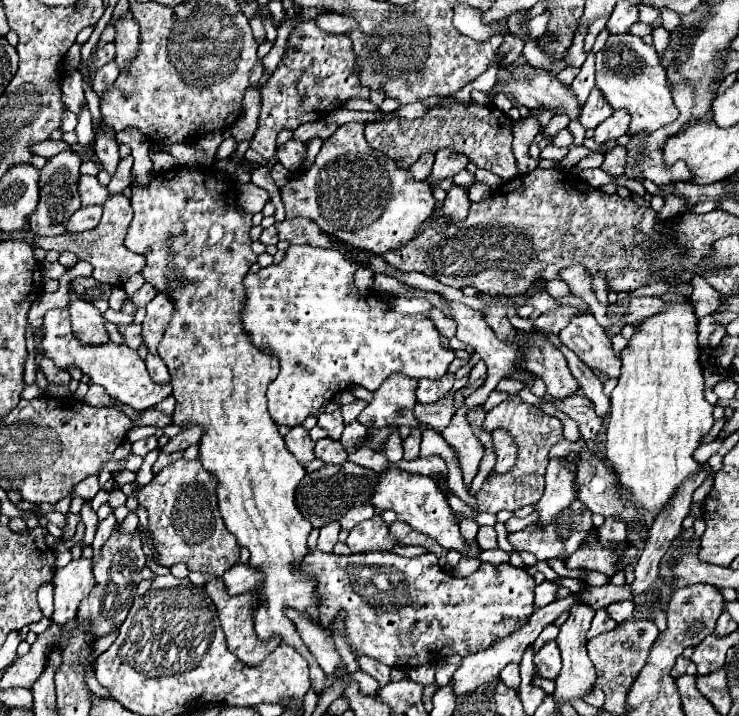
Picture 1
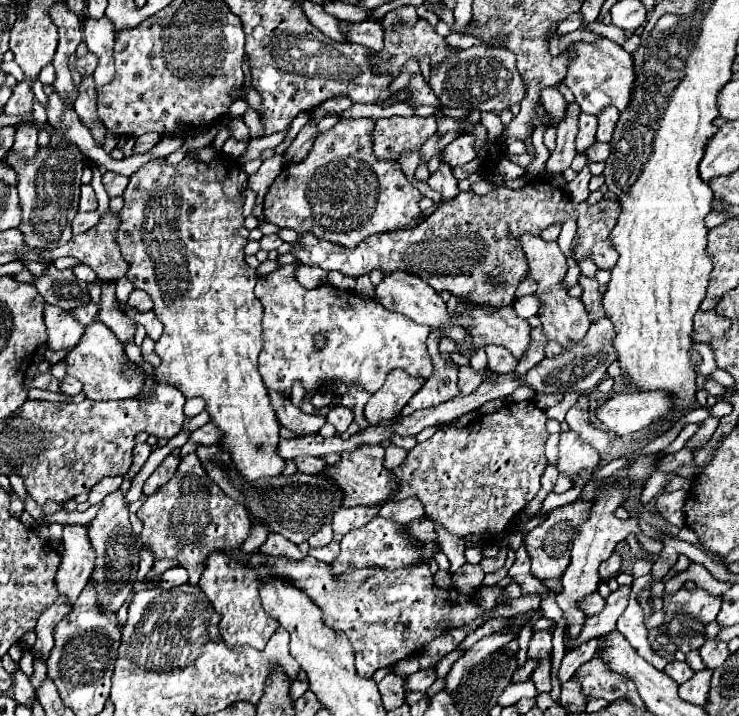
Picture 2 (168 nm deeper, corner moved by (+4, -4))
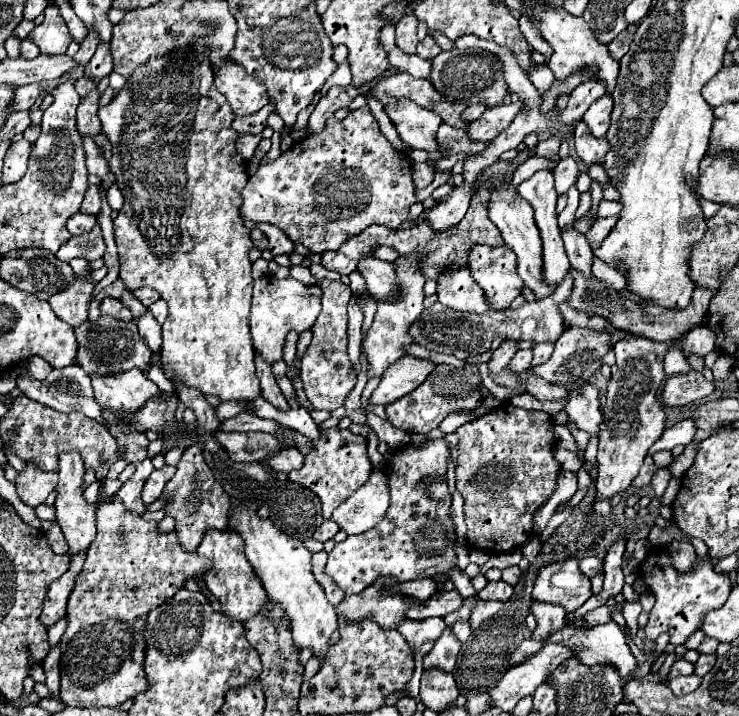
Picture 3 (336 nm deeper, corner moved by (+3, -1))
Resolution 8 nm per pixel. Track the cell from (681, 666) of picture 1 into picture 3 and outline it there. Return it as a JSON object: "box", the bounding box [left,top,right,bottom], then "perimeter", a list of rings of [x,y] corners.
{"box":[668,659,694,679],"perimeter":[[[676,659],[674,665],[670,667],[670,673],[668,673],[668,679],[674,679],[674,677],[680,677],[680,675],[692,675],[694,673],[694,665],[684,661],[684,659]]]}

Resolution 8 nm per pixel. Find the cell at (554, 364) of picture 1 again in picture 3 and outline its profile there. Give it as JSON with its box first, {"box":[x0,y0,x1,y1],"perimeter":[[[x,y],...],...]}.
{"box":[438,267,494,313],"perimeter":[[[462,267],[458,271],[442,273],[438,279],[438,291],[440,303],[444,307],[462,311],[462,313],[488,313],[494,311],[490,301],[484,297],[484,291],[476,281],[472,281],[472,275],[468,267]]]}

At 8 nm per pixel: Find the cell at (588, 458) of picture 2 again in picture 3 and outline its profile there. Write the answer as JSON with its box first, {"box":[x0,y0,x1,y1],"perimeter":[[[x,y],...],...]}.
{"box":[564,383,602,437],"perimeter":[[[582,383],[570,387],[570,401],[564,411],[568,413],[568,419],[576,425],[576,429],[598,437],[602,413],[598,403],[598,389],[594,385]]]}

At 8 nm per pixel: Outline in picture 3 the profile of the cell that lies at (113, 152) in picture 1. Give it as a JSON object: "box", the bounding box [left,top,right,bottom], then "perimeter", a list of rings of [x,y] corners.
{"box":[84,43,112,81],"perimeter":[[[100,43],[92,61],[88,61],[88,65],[84,67],[84,77],[90,81],[100,81],[104,79],[108,73],[112,71],[112,55],[110,55],[110,45]]]}

